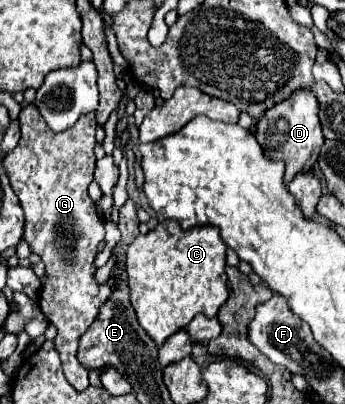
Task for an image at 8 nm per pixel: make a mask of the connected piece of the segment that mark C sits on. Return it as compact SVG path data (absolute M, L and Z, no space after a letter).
M162 221L146 235L138 235L126 249L126 275L130 287L130 303L136 311L136 319L140 327L154 339L156 345L162 345L170 335L184 329L198 313L206 317L214 317L216 311L228 299L226 285L226 245L216 227L196 227L196 229L180 229L178 221Z

